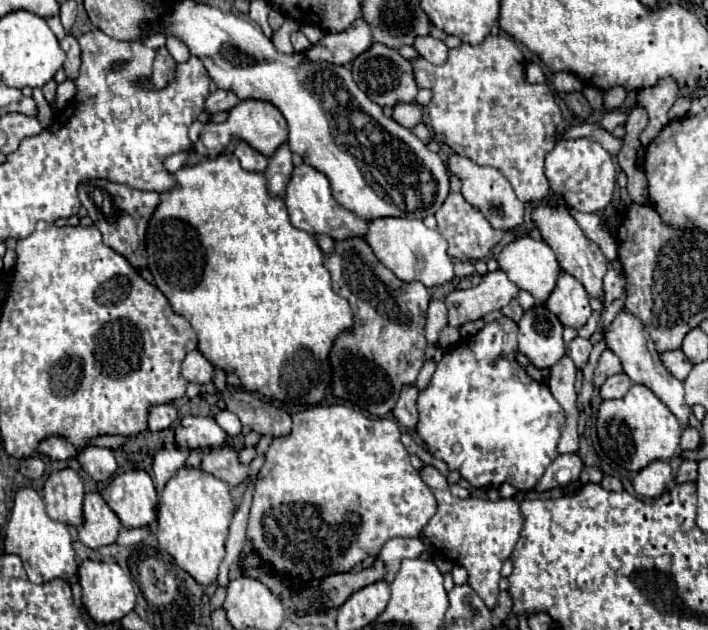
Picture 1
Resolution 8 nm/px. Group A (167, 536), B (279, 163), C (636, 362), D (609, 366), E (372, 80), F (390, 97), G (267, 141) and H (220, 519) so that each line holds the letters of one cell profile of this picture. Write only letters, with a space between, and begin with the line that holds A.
A H
B
C
D
E F
G

